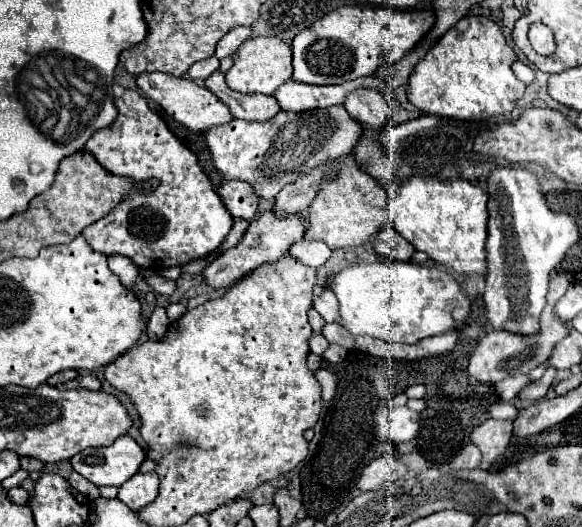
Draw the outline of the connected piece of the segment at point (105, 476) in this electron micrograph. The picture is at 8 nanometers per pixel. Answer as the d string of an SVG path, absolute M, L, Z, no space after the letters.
M122 435L114 441L114 445L84 449L70 461L74 471L94 485L120 487L140 469L144 459L144 449L130 435Z

